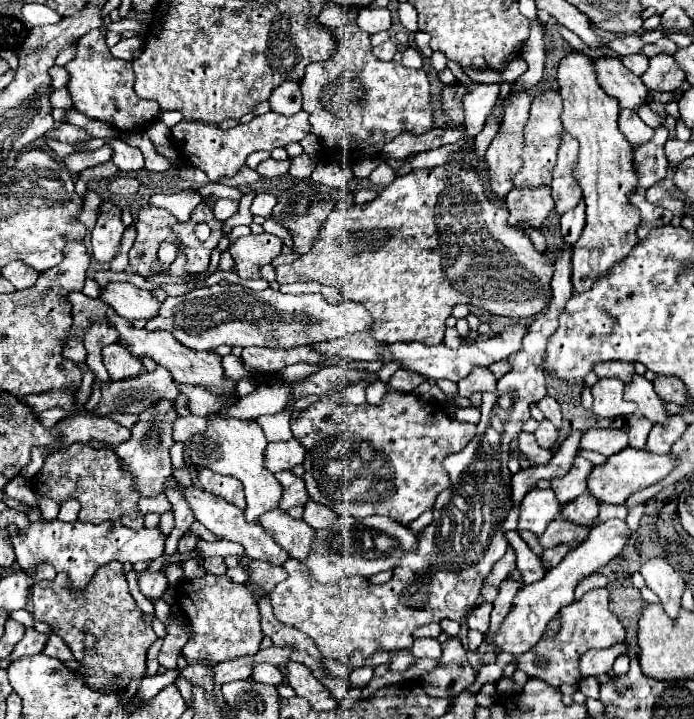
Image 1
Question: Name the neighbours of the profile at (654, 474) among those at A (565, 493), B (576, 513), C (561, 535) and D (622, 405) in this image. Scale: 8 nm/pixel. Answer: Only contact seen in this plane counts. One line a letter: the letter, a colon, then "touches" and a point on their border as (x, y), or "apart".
A: touches (588, 477)
B: touches (592, 495)
C: apart
D: apart

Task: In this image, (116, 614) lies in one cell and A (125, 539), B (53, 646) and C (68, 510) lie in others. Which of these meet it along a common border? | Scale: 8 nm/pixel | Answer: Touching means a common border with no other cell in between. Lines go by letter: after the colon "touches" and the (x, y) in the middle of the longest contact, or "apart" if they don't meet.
A: touches (90, 579)
B: touches (66, 644)
C: apart

